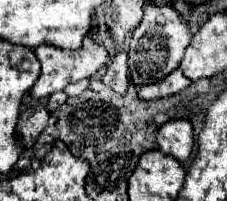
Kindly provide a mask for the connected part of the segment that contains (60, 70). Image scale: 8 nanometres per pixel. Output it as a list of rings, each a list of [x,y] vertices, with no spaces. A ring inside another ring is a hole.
[[[85,38],[79,50],[63,50],[63,48],[53,48],[53,46],[45,44],[45,46],[35,48],[35,56],[41,62],[41,76],[37,78],[35,86],[29,90],[29,96],[33,96],[33,98],[47,98],[57,90],[63,90],[71,82],[89,78],[99,68],[103,68],[107,62],[107,50],[91,38]]]

